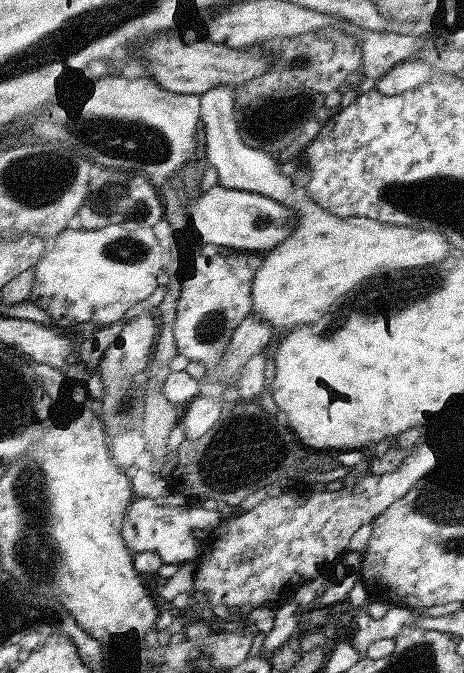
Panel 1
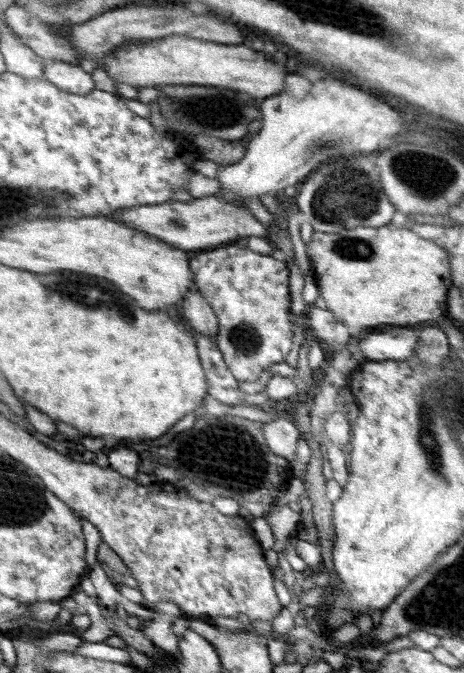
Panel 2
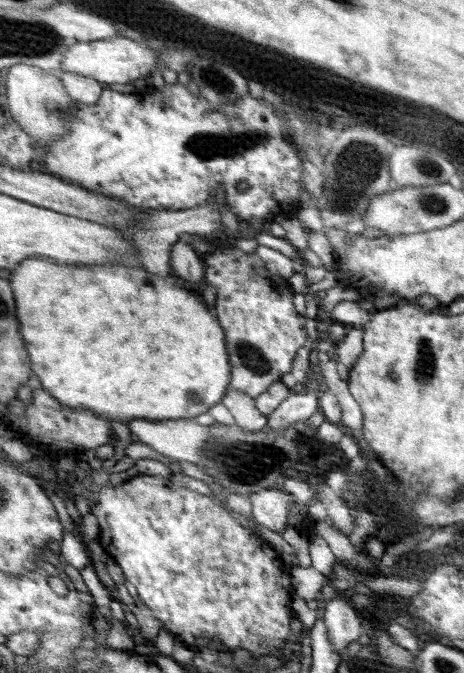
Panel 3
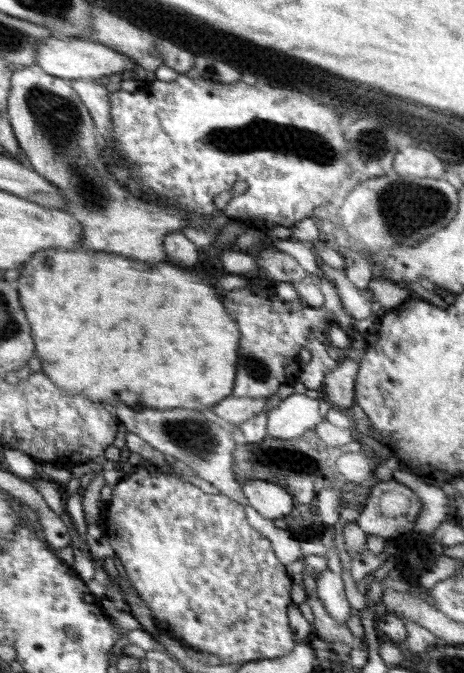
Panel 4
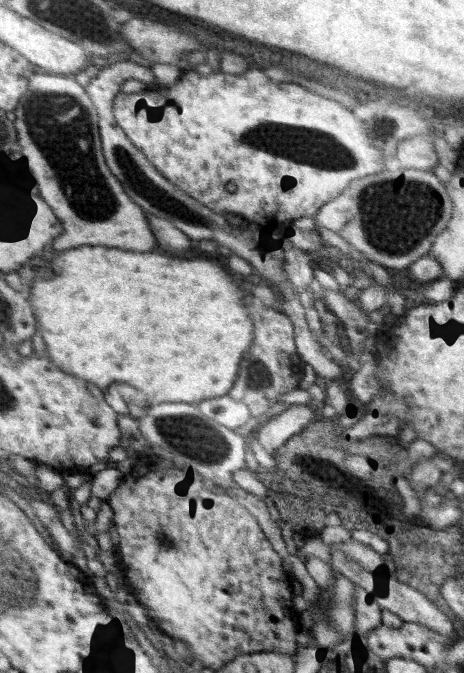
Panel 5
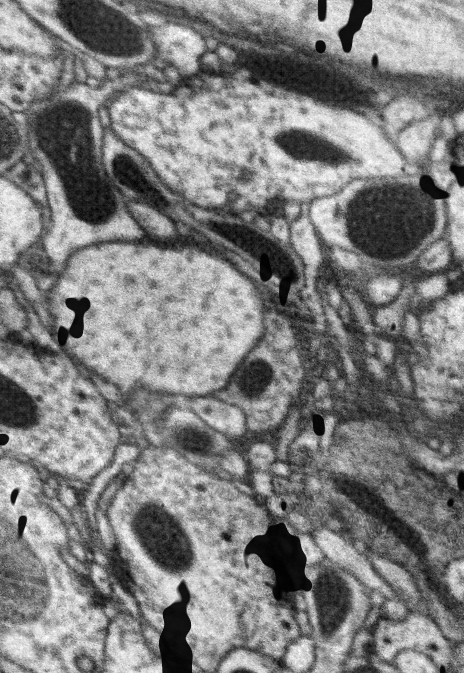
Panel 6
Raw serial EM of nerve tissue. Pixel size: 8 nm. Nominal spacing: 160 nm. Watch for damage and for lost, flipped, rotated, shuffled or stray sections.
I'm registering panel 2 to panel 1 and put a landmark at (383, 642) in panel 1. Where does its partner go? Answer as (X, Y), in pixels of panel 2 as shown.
(80, 642)

